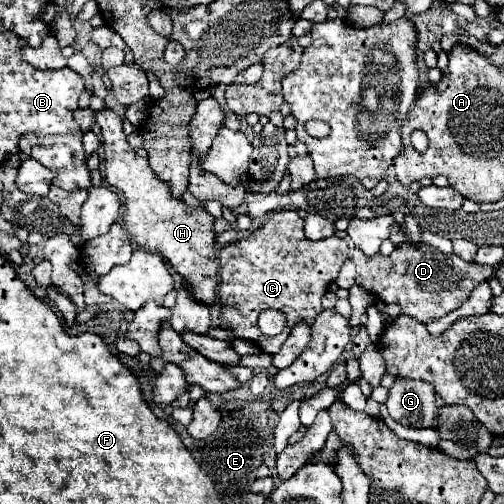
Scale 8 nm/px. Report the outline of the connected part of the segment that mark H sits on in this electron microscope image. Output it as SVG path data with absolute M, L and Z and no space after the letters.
M105 107L95 111L95 123L103 133L103 167L105 167L105 183L119 189L125 197L123 221L129 235L137 241L139 247L151 249L163 255L175 271L189 281L191 291L199 301L213 303L215 301L215 285L217 285L217 257L215 257L215 231L213 217L201 207L187 205L171 197L169 187L151 171L147 163L145 149L133 149L125 141L125 133L121 129L121 117L113 113L113 109Z

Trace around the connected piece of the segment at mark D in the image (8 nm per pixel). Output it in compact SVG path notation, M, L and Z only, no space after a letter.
M405 239L391 255L375 253L367 257L363 251L353 249L351 261L357 269L357 285L369 291L383 303L397 303L403 315L417 319L419 323L429 323L445 317L449 311L461 307L471 295L473 287L487 277L491 277L493 267L467 263L459 255L449 257L429 243L413 243Z

